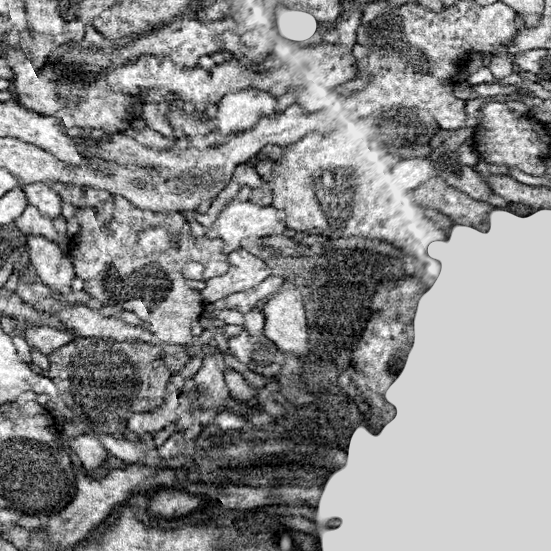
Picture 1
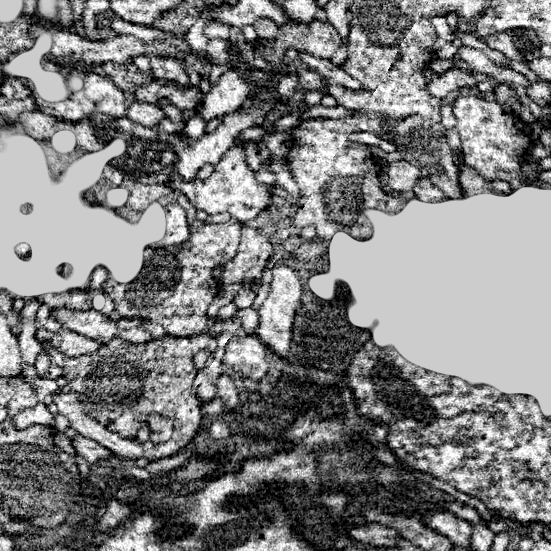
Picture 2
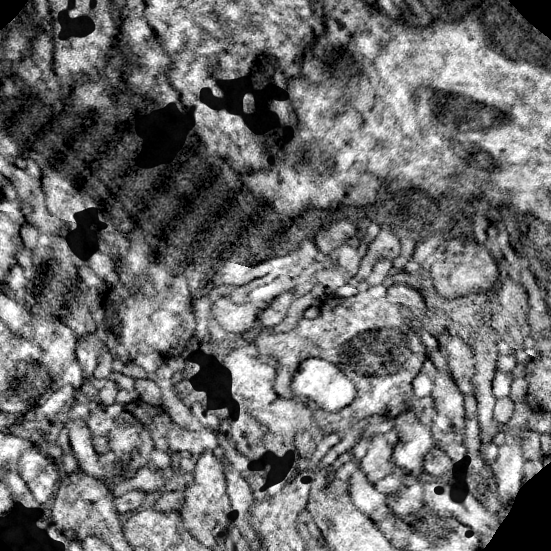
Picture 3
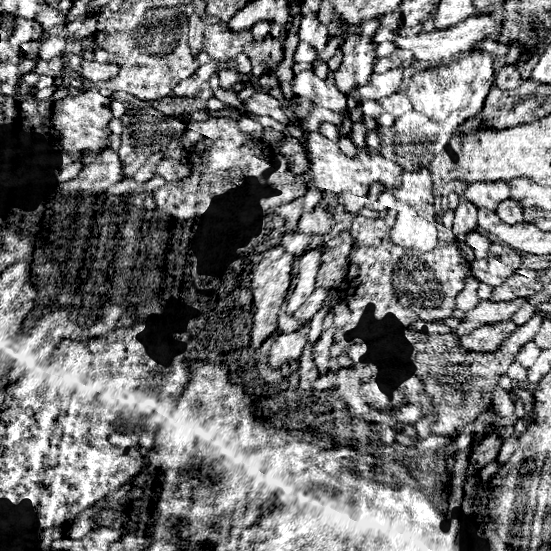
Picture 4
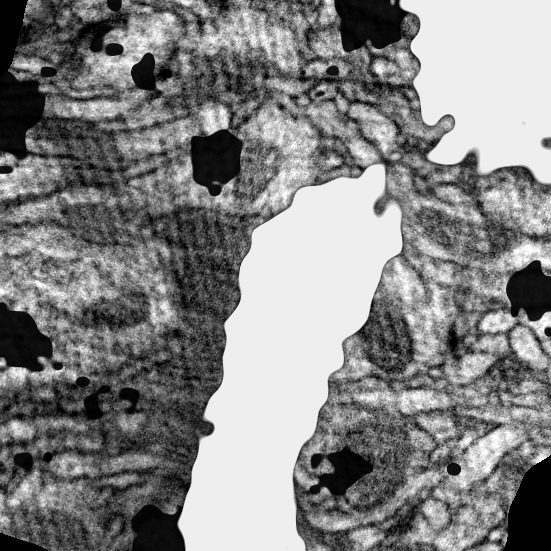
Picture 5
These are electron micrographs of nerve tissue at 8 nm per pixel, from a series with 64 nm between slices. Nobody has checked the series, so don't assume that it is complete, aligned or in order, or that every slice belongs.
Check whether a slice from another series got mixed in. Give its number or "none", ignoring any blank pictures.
none

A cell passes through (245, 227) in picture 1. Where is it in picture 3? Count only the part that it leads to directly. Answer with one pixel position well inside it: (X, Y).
(244, 381)

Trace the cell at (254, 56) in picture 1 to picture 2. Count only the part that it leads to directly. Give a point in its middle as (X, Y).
(266, 29)

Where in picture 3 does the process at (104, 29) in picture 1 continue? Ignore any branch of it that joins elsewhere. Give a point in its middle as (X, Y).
(163, 534)

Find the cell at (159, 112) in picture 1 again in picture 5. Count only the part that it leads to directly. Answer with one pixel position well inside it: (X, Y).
(452, 176)

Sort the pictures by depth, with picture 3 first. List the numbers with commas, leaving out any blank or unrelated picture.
3, 4, 2, 5, 1

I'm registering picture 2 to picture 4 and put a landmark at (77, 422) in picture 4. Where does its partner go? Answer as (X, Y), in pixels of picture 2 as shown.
(484, 417)

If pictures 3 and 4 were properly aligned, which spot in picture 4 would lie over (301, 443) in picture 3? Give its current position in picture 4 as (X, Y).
(413, 172)

